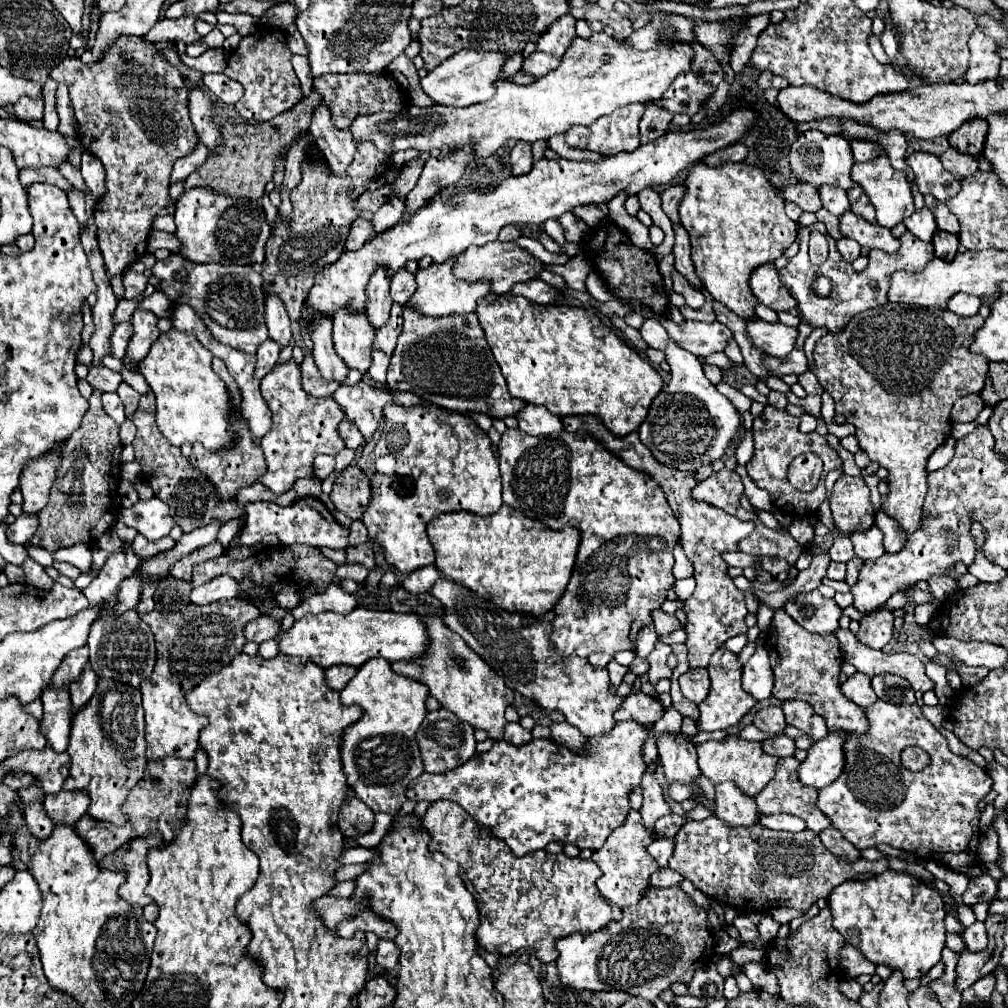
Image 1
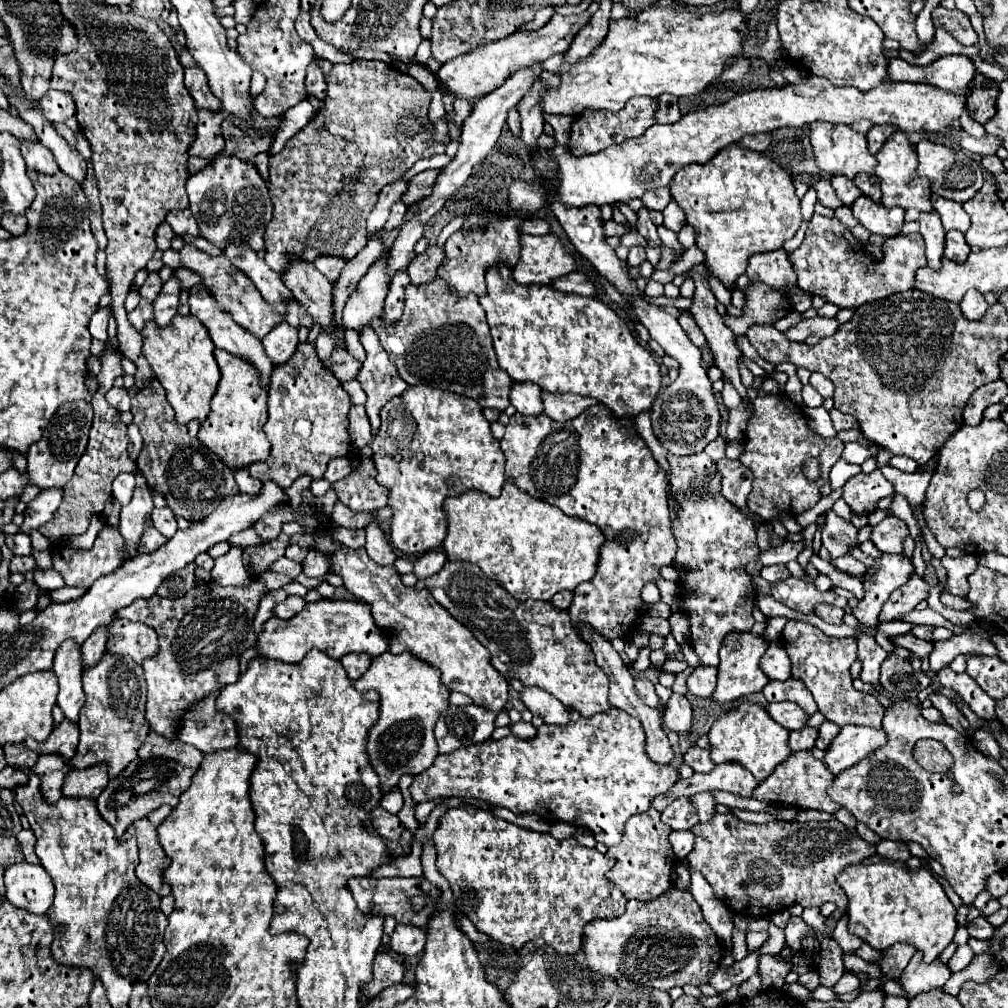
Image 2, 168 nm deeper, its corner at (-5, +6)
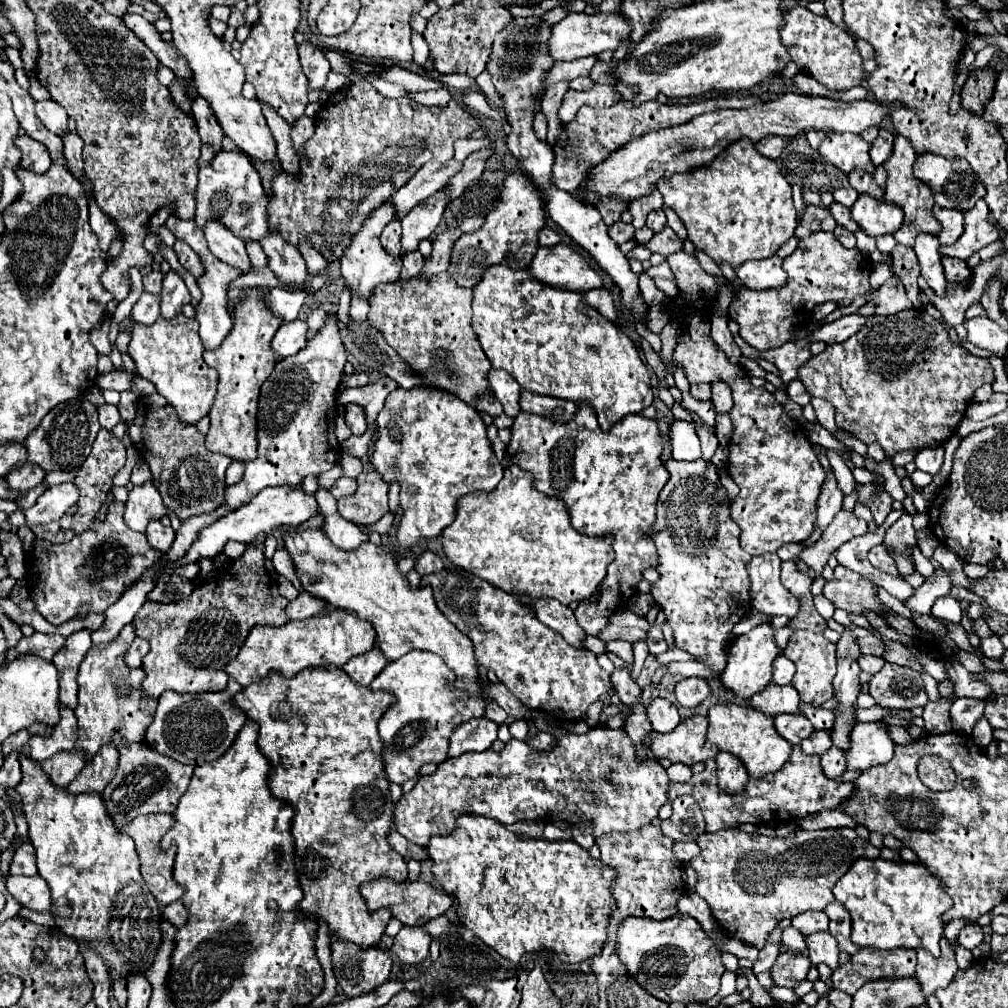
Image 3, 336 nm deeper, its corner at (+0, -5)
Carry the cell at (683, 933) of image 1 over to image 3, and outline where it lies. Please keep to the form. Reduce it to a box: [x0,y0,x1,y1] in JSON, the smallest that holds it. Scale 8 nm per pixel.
[615,915,725,1003]

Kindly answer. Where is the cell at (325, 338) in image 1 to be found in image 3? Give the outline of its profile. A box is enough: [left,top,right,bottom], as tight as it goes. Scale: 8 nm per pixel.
[261,233,307,287]

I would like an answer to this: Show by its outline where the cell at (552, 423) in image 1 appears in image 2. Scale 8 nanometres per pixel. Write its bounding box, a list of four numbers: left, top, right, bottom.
[510,382,542,416]

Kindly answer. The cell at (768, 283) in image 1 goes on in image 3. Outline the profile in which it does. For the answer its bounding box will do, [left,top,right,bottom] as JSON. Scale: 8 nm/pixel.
[735,255,787,289]

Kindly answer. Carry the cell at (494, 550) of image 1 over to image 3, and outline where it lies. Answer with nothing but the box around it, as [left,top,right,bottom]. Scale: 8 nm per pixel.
[441,465,613,605]

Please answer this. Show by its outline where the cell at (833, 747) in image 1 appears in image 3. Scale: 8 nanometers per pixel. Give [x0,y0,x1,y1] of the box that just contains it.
[845,723,893,771]

